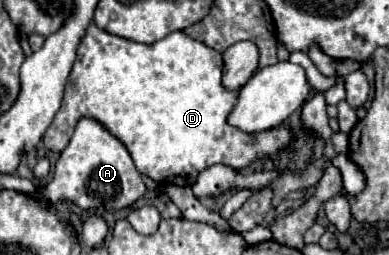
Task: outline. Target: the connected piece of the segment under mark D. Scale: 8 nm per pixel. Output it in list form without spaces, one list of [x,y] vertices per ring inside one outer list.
[[[91,24],[79,44],[77,60],[65,86],[63,104],[55,114],[51,126],[43,134],[43,144],[51,152],[63,152],[75,130],[75,124],[81,118],[93,118],[123,142],[135,162],[135,168],[141,174],[159,184],[171,180],[171,184],[175,186],[193,186],[199,172],[213,164],[225,164],[233,170],[241,170],[261,156],[277,156],[279,150],[291,140],[289,128],[279,126],[271,132],[259,132],[259,136],[247,136],[245,132],[231,128],[227,124],[227,112],[231,112],[231,108],[235,106],[237,92],[229,92],[223,88],[221,68],[223,58],[219,52],[211,52],[211,48],[199,44],[197,40],[191,40],[183,32],[173,32],[153,44],[139,44],[113,36]]]

